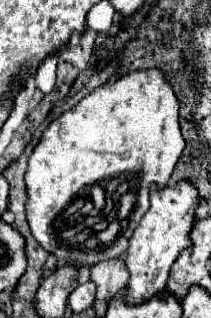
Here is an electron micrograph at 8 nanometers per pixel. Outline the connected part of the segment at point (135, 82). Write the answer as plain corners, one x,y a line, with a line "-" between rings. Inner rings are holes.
156,67
156,69
146,69
146,71
136,71
136,73
126,73
120,75
100,87
96,87
90,95
86,95
76,107
64,111
56,121
52,121
48,125
48,129
44,131
40,143
36,145
34,153
28,159
28,169
24,175
26,181
26,191
28,191
28,203
26,203
26,213
28,213
28,223
32,229
34,239
38,239
38,243
54,253
58,257
58,267
66,265
66,263
74,263
74,265
82,265
82,267
92,267
98,261
106,261
106,259
114,259
120,257
126,247
128,247
128,239
132,237
134,229
138,227
142,215
148,211
148,197
150,197
150,185
156,183
158,187
166,187
174,165
178,163
182,151
184,151
184,137
180,133
180,125
178,125
178,111
180,111
180,101
170,85
170,81
166,79
166,73
-
114,235
114,243
104,243

